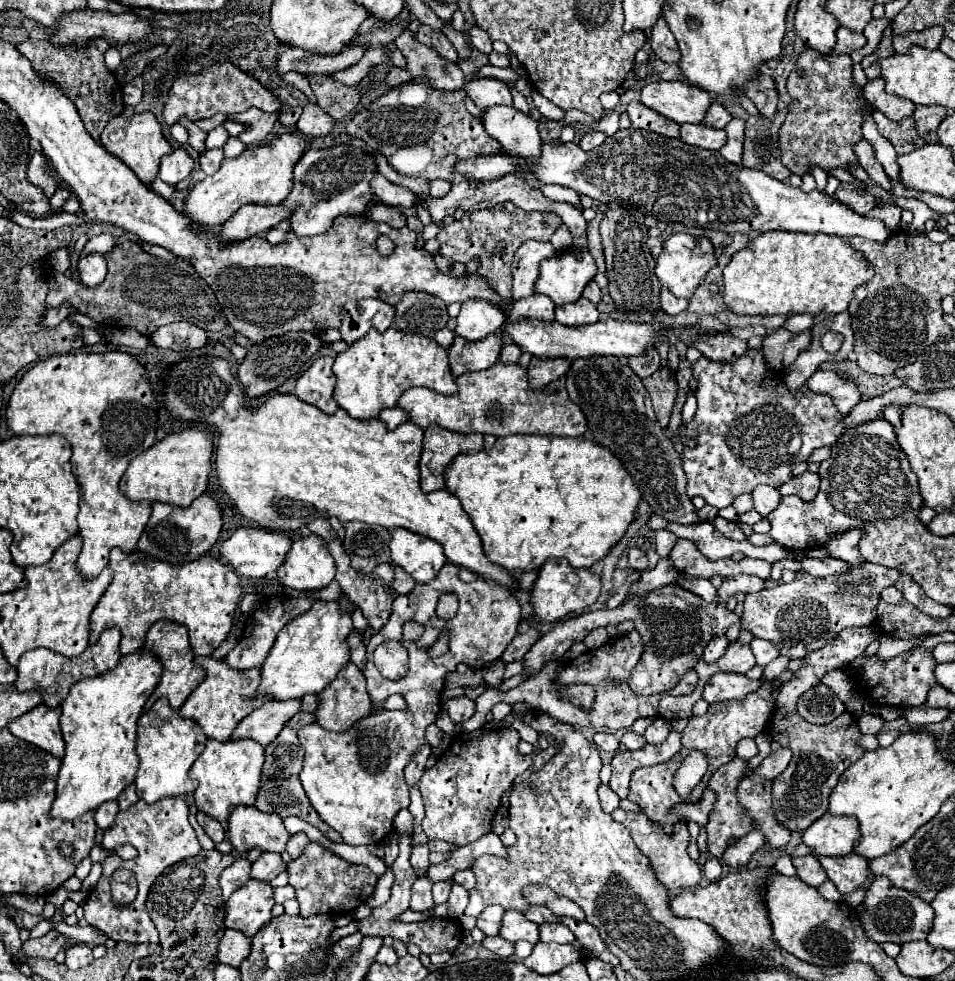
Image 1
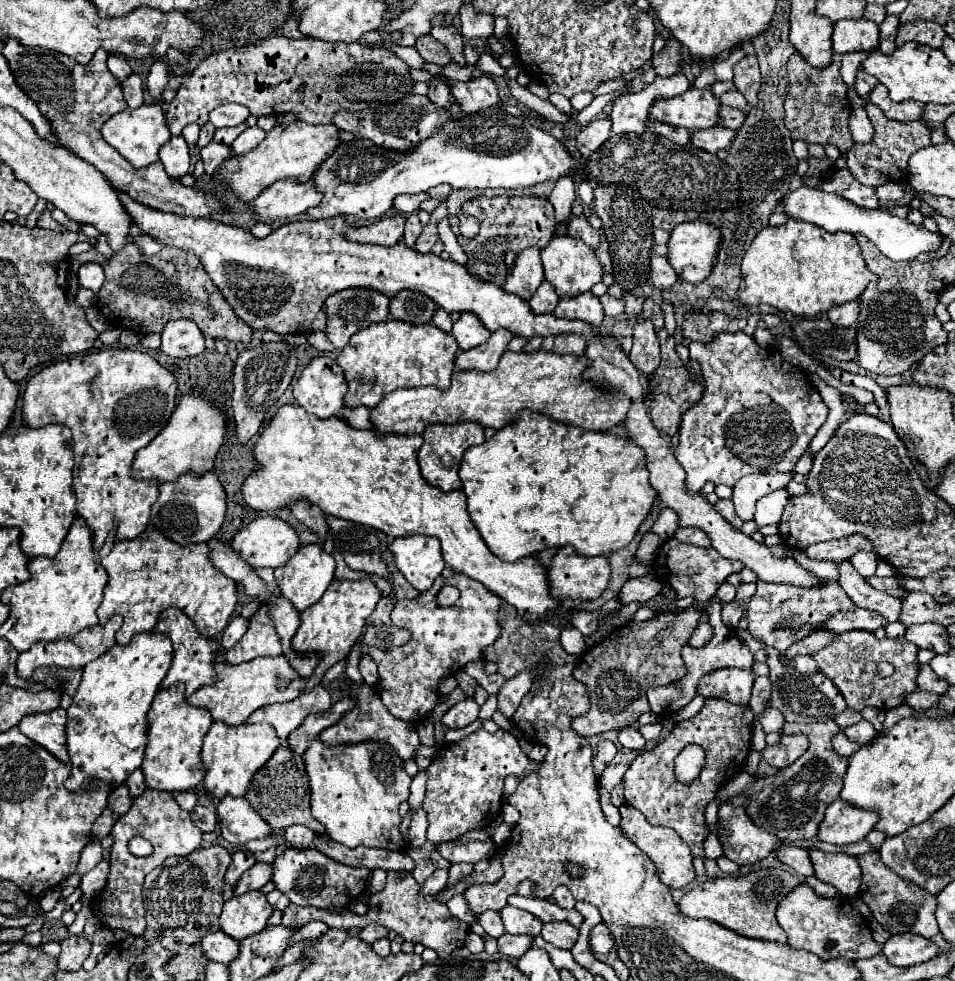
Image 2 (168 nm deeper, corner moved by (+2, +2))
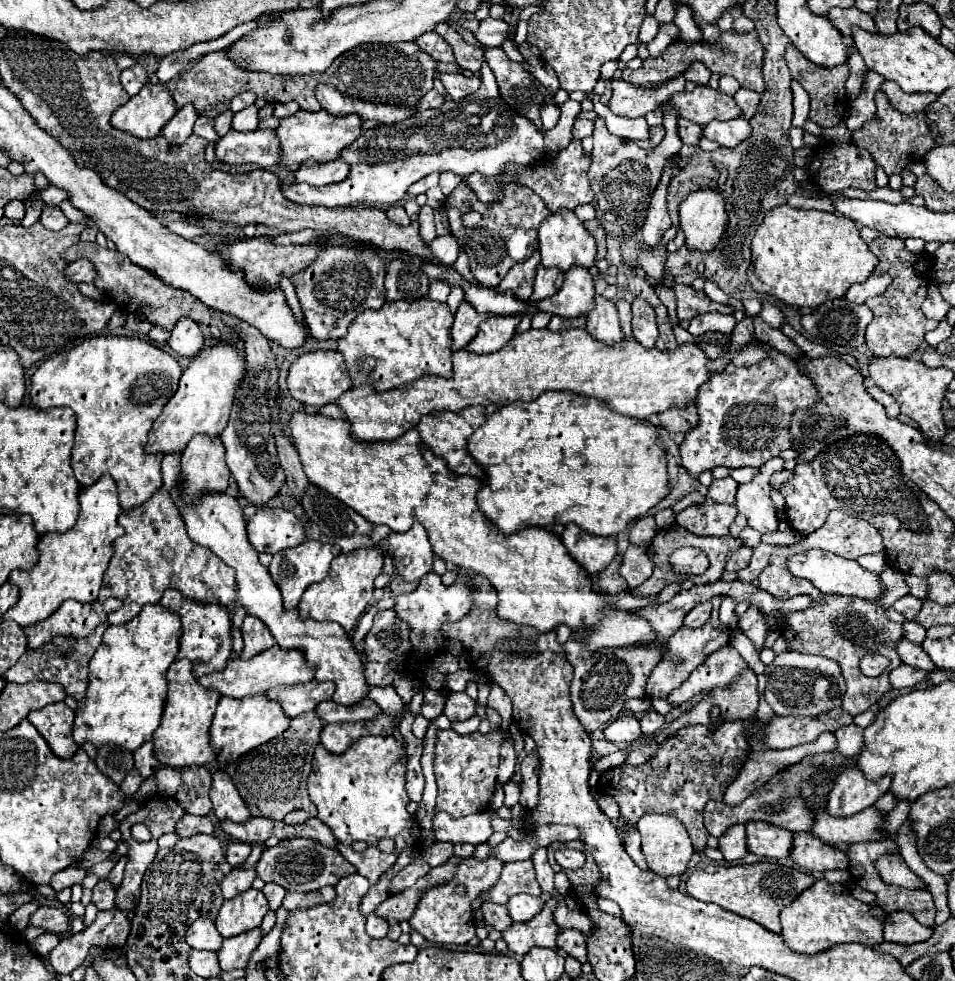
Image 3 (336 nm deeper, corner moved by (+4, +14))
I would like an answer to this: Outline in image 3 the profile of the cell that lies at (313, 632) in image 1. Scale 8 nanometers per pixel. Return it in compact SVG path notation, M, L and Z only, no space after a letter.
M363 547L353 553L341 553L333 559L329 577L325 577L321 583L315 583L303 593L301 603L297 605L299 615L303 619L315 619L315 621L335 621L339 623L347 633L357 627L359 617L365 613L365 607L371 601L373 595L373 581L383 569L383 551L377 547Z

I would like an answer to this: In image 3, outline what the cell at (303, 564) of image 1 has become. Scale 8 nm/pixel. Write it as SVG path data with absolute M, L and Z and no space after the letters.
M303 541L297 547L291 549L283 549L279 553L273 555L273 561L269 565L269 573L273 577L273 581L279 585L281 593L283 593L283 605L285 609L293 609L299 605L301 595L305 593L305 589L311 583L319 583L327 577L329 573L329 565L333 561L333 553L331 553L331 545L321 543L321 541Z

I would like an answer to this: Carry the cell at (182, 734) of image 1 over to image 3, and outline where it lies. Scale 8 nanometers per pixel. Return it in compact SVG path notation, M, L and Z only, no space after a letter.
M175 661L167 671L167 699L161 717L161 725L153 733L153 751L163 767L183 769L189 765L211 765L215 761L215 751L209 745L209 725L219 701L219 693L205 689L197 683L191 673L191 661Z

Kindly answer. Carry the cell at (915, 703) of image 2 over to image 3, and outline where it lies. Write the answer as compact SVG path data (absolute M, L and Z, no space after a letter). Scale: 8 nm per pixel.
M899 665L897 669L893 669L893 673L889 675L889 679L891 679L893 689L911 689L917 683L921 683L925 679L925 675L927 673L921 671L921 669L913 669L913 667L907 667L907 665Z

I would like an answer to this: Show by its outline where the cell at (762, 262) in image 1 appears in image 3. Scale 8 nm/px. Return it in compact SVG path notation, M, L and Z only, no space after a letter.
M789 205L775 207L767 213L753 237L751 259L748 278L753 289L797 307L817 307L827 299L843 297L853 283L865 281L877 265L877 257L869 251L851 219L817 209L793 209Z

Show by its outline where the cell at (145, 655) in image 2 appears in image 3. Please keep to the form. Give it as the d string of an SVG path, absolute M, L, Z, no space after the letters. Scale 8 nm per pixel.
M145 605L141 613L125 625L109 625L103 633L103 641L95 655L89 661L89 687L85 699L77 701L75 721L73 721L73 739L81 747L83 743L93 743L97 747L103 745L119 745L127 751L139 749L143 743L151 741L153 731L159 727L163 703L167 695L165 673L169 665L175 661L179 649L179 633L181 621L175 613L163 609L161 605Z

